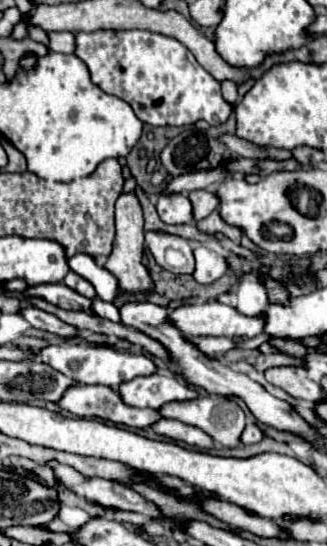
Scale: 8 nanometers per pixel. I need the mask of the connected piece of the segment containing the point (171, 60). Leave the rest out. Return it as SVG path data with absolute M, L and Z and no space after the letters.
M97 30L91 34L79 32L75 54L87 64L93 84L97 84L107 94L125 100L135 110L137 118L145 124L185 126L195 124L197 120L205 120L209 126L219 126L229 118L233 110L233 106L221 96L221 84L215 82L215 78L211 78L211 74L207 74L207 70L203 70L203 66L197 64L195 56L175 38L147 30L125 30L125 32Z

